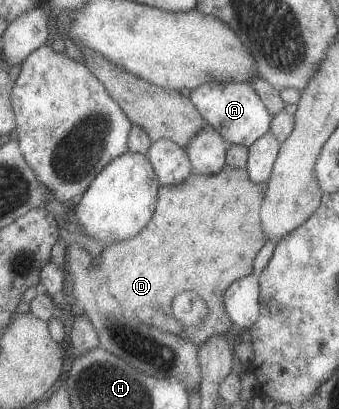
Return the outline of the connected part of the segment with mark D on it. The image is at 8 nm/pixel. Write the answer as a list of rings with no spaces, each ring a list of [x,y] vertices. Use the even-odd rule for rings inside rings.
[[[225,166],[217,175],[194,172],[177,185],[160,185],[157,205],[151,221],[133,239],[104,246],[97,258],[105,273],[109,293],[119,304],[132,312],[132,317],[173,335],[179,335],[196,346],[213,335],[227,334],[232,325],[225,309],[224,293],[238,279],[253,273],[253,261],[265,245],[266,237],[261,227],[261,206],[265,187],[249,179],[246,168],[235,169]],[[183,291],[193,291],[205,299],[209,317],[199,327],[183,325],[173,317],[171,301]]]

